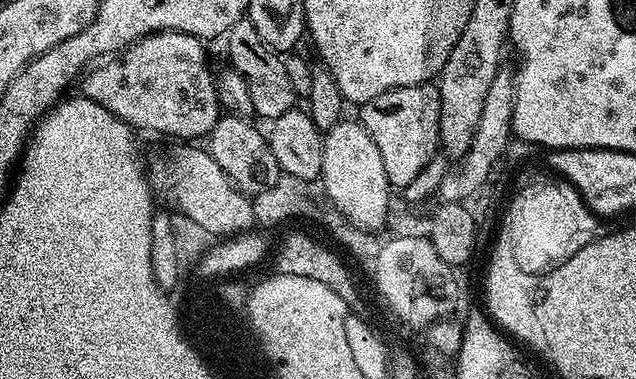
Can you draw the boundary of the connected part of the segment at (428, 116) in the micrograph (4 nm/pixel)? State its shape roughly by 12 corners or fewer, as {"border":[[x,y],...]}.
{"border":[[392,88],[359,123],[404,190],[438,155],[441,89]]}

